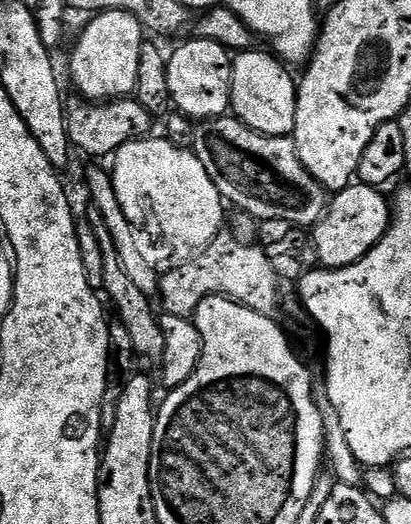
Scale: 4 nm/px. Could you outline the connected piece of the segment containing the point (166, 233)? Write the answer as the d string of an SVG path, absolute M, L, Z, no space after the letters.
M154 138L132 139L112 156L112 169L118 172L115 191L120 208L133 225L142 225L142 215L150 215L150 225L159 227L163 237L185 253L203 251L223 230L222 194L193 150Z

